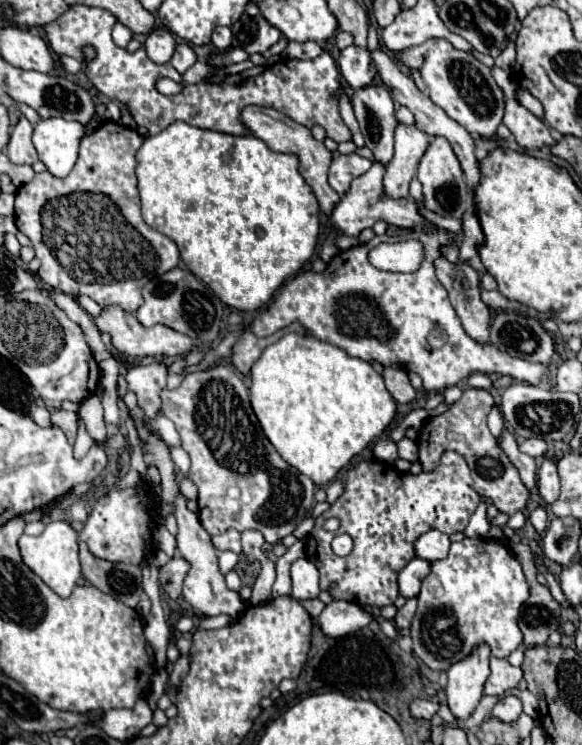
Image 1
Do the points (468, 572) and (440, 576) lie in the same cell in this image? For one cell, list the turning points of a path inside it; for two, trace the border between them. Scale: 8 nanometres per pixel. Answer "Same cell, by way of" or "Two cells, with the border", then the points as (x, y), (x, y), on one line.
Same cell, by way of (457, 589)

